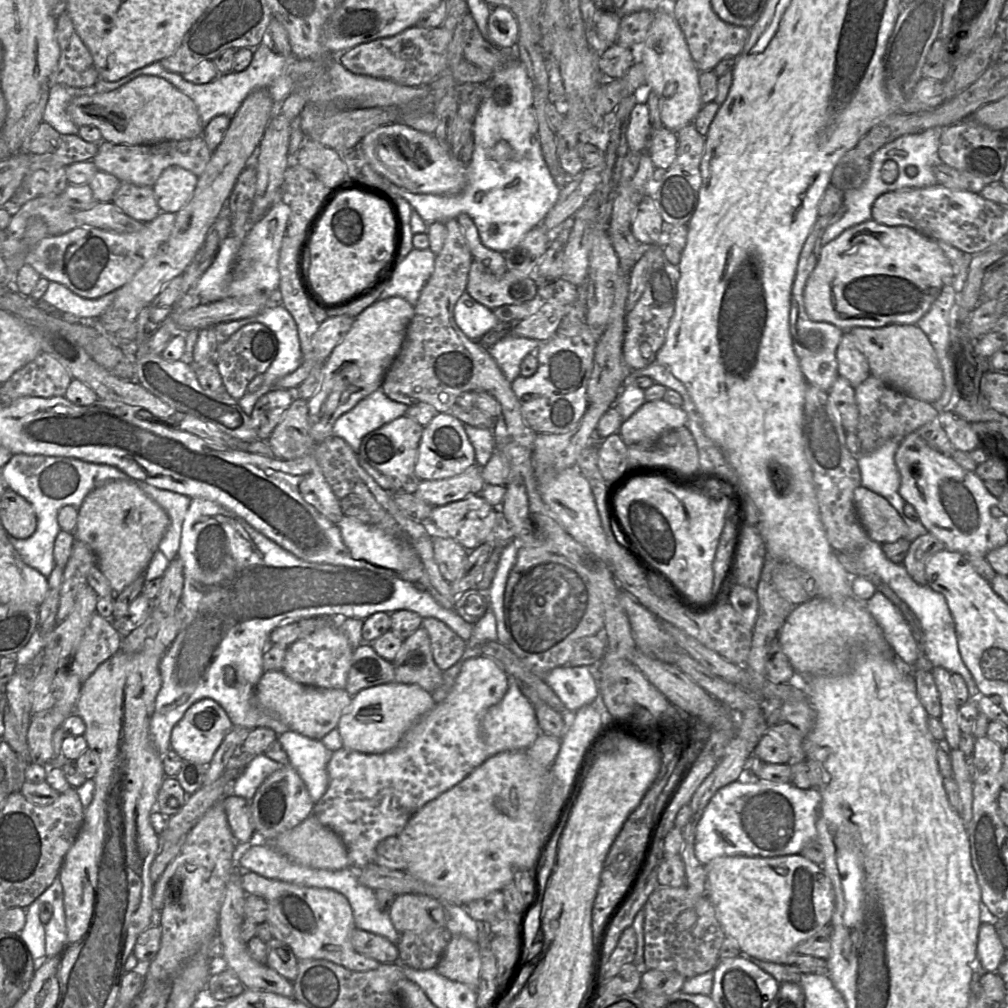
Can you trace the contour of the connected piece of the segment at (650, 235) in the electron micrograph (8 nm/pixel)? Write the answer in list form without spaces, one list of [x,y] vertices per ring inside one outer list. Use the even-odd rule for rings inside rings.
[[[644,195],[640,201],[631,225],[631,232],[642,244],[666,244],[663,233],[665,223],[656,201],[650,195]]]

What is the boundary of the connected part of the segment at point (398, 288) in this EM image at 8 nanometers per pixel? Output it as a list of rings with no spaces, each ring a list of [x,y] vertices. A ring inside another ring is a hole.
[[[413,248],[405,258],[400,258],[378,300],[397,296],[415,306],[423,286],[434,271],[435,259],[436,255],[430,248]]]

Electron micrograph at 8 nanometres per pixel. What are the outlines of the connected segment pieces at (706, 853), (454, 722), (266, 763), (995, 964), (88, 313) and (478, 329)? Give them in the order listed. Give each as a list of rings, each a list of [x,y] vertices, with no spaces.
[[[764,780],[734,781],[719,789],[705,807],[697,824],[694,851],[702,865],[725,856],[772,858],[800,854],[803,847],[817,838],[816,819],[821,795],[815,788],[799,789],[791,783]]]
[[[477,656],[465,660],[462,665],[460,672],[456,678],[455,684],[446,695],[446,697],[436,705],[419,720],[417,720],[412,727],[405,733],[399,744],[390,751],[380,754],[366,754],[357,752],[354,750],[342,747],[334,751],[327,764],[328,773],[328,786],[326,792],[314,805],[312,814],[326,827],[333,830],[344,843],[348,858],[350,860],[350,867],[359,870],[368,864],[375,863],[376,847],[380,841],[390,836],[398,836],[404,829],[409,819],[425,804],[437,798],[443,792],[449,790],[465,777],[471,774],[477,767],[483,764],[487,759],[487,751],[481,734],[481,723],[486,711],[499,703],[507,692],[509,686],[509,676],[503,667],[493,658],[489,656]]]
[[[264,753],[256,756],[231,784],[230,794],[252,800],[263,781],[281,767],[282,764],[270,759]]]
[[[985,914],[985,921],[980,924],[977,945],[978,965],[981,970],[991,973],[997,972],[1005,955],[1005,948],[993,925],[993,919],[998,917]]]
[[[50,281],[47,291],[38,301],[76,317],[98,318],[113,303],[116,295],[117,292],[113,291],[96,299],[87,299],[73,293],[62,284]]]
[[[467,291],[455,303],[453,316],[465,336],[475,341],[500,323],[493,310],[473,299]]]

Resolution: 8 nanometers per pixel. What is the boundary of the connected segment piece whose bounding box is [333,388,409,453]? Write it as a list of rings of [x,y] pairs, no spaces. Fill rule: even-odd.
[[[378,388],[335,421],[333,425],[333,434],[342,438],[356,453],[358,453],[364,436],[395,418],[405,415],[408,407],[409,406],[406,404],[389,399],[382,389]]]

